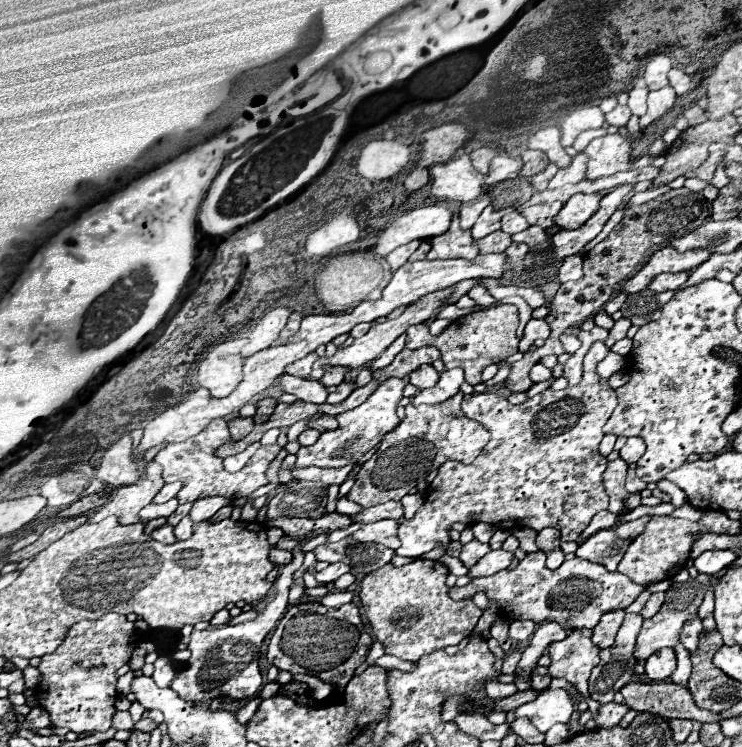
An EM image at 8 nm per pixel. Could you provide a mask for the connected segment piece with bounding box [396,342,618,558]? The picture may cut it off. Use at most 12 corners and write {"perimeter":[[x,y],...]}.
{"perimeter":[[584,376],[518,406],[464,398],[490,432],[446,460],[396,554],[448,546],[452,522],[552,526],[608,508],[598,452],[618,400]]}

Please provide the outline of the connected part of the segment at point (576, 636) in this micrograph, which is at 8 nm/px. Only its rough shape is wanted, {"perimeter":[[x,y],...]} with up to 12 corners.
{"perimeter":[[592,630],[552,642],[550,674],[566,678],[588,698],[598,664]]}

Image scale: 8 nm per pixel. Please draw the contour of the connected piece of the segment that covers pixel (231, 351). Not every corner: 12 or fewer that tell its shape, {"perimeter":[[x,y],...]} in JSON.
{"perimeter":[[244,340],[216,344],[198,366],[198,384],[214,398],[242,380]]}

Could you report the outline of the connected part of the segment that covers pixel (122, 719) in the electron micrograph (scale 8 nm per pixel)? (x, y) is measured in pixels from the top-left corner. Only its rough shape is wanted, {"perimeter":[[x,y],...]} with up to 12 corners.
{"perimeter":[[116,712],[114,724],[116,730],[132,730],[134,722],[130,712]]}

